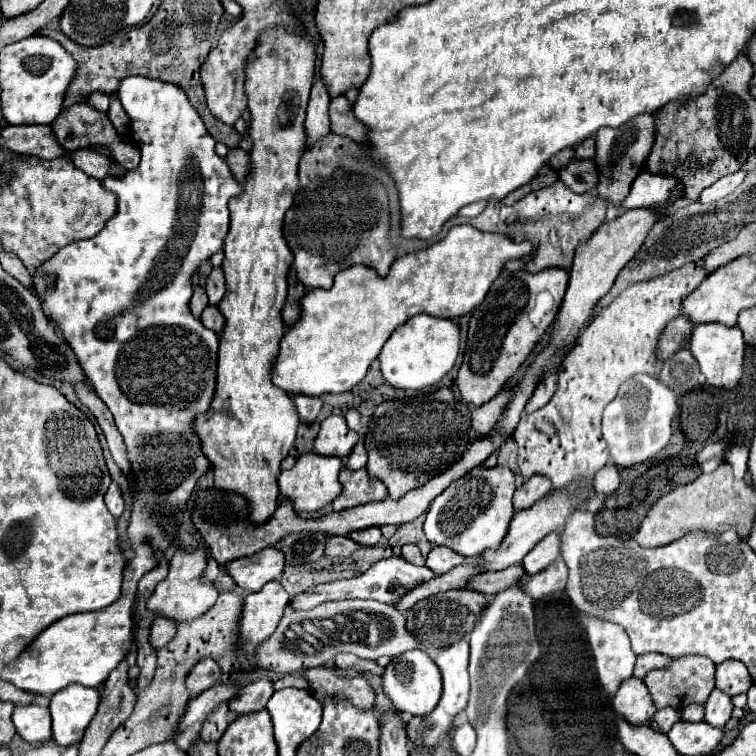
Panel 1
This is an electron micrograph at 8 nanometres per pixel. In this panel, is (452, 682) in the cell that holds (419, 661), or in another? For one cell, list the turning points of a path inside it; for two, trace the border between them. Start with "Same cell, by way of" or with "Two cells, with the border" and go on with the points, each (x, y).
Two cells, with the border (414, 716), (426, 717), (430, 715), (441, 700), (443, 680), (434, 657)

